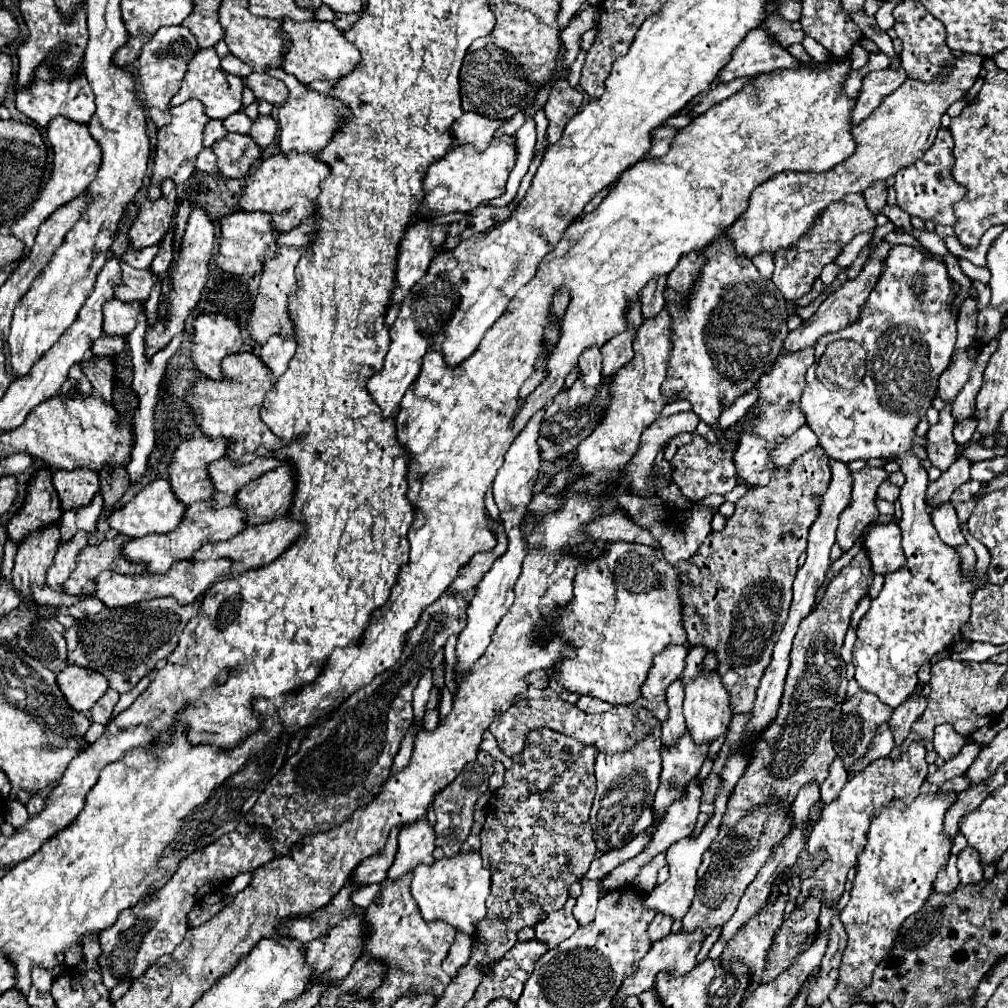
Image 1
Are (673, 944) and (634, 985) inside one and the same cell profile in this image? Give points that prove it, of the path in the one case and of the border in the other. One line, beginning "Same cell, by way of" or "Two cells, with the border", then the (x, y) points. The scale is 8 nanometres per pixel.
Same cell, by way of (665, 964), (640, 978)

